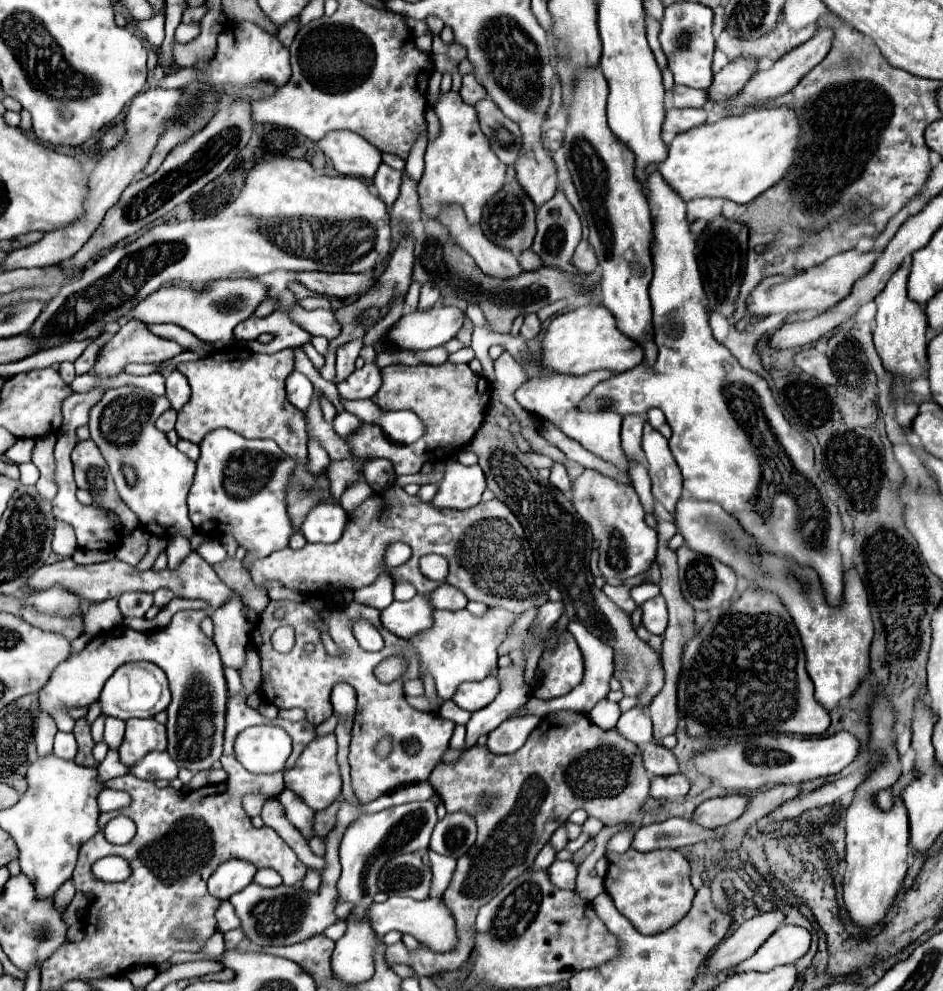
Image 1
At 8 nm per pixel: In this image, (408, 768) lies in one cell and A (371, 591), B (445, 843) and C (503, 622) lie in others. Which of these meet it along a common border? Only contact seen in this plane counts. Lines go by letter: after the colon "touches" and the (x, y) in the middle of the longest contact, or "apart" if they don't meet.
A: touches (367, 605)
B: apart
C: touches (417, 652)

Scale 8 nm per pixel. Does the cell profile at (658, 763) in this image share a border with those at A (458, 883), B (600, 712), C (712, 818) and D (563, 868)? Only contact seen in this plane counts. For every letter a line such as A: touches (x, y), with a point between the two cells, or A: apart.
A: touches (643, 765)
B: apart
C: apart
D: apart

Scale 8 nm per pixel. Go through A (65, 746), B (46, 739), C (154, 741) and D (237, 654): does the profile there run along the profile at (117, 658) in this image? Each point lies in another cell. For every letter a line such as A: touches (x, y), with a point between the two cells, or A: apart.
A: touches (64, 731)
B: touches (52, 717)
C: touches (166, 737)
D: touches (218, 652)

